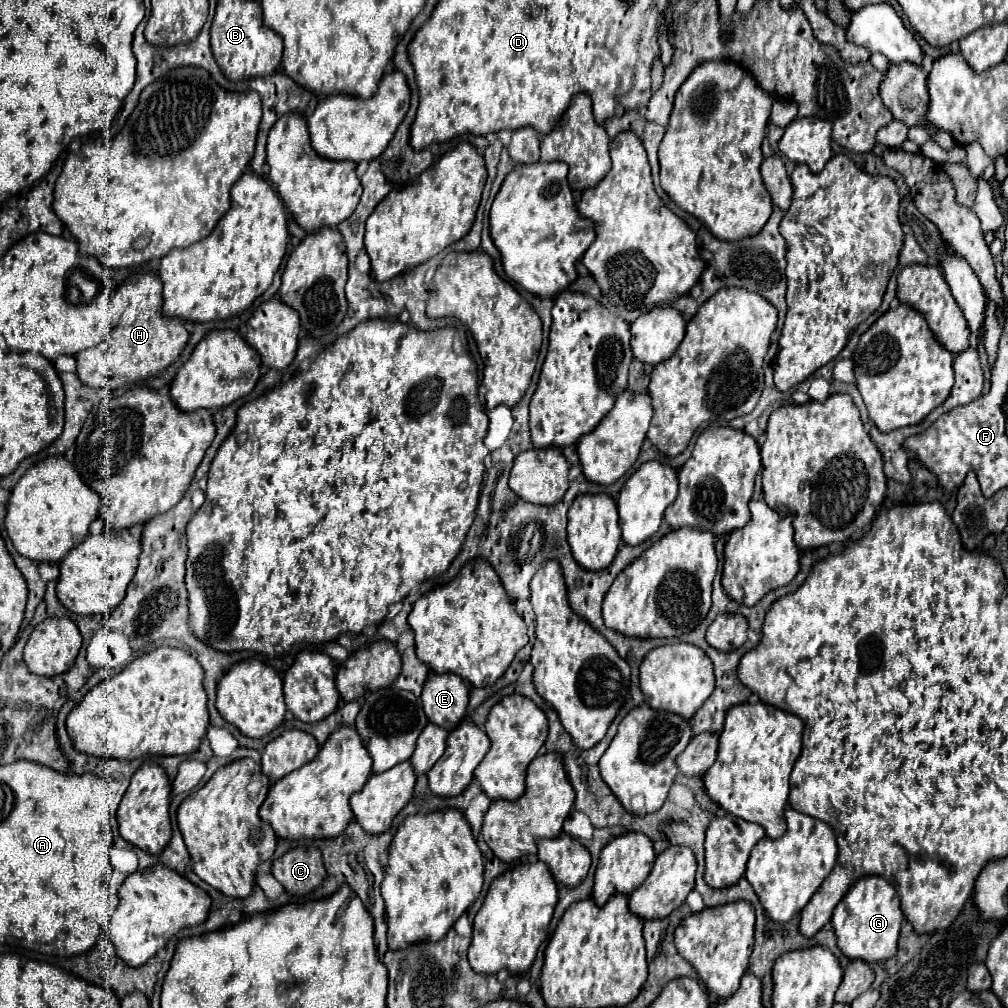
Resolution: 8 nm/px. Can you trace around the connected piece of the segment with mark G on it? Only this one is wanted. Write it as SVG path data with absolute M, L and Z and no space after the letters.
M864 876L852 884L852 888L846 892L846 896L834 908L832 928L836 932L838 948L842 950L842 954L846 954L850 960L864 960L868 964L876 964L876 962L886 962L896 956L902 920L904 920L904 914L900 910L900 898L898 898L894 886L880 876Z

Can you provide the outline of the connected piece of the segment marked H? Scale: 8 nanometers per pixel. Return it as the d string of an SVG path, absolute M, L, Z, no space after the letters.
M134 274L112 296L114 322L110 334L96 346L76 356L78 378L92 388L120 388L124 384L156 376L182 354L188 332L180 320L168 320L162 314L162 284L154 274Z

